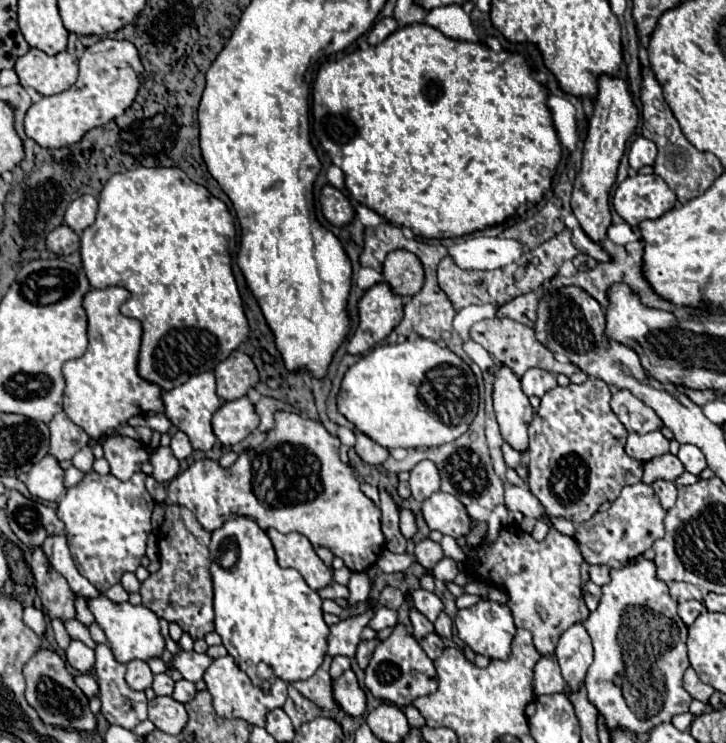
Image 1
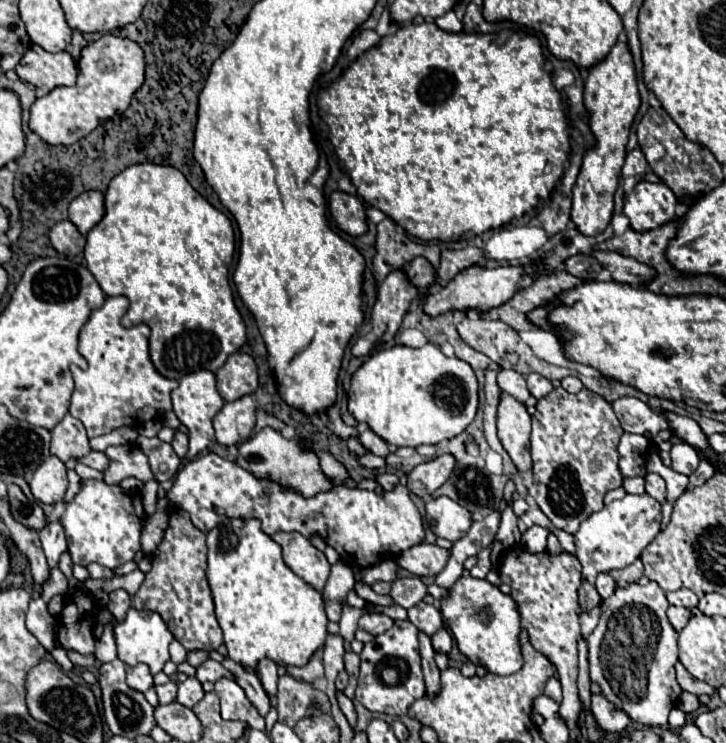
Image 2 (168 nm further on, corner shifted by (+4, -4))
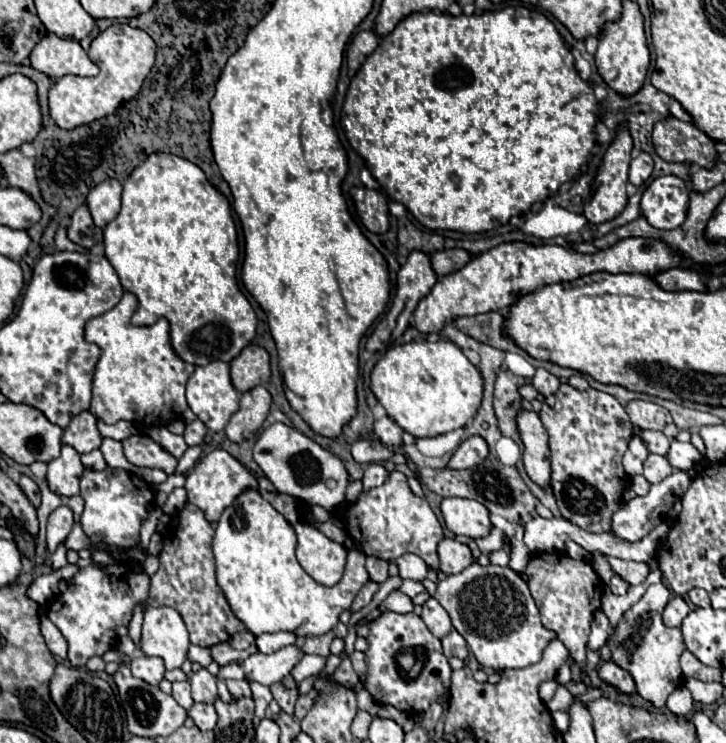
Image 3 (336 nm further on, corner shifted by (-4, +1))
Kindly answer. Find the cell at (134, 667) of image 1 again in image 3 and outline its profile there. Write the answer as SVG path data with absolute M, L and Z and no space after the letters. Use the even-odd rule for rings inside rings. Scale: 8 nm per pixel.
M138 657L132 659L132 675L150 683L150 685L158 685L164 679L164 661L160 657Z

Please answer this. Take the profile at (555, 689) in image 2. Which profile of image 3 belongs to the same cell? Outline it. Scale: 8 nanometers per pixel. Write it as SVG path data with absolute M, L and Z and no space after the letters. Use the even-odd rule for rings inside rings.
M560 685L558 687L558 691L556 691L556 695L546 703L546 707L554 713L554 711L566 711L570 705L574 703L574 697L570 695L570 691L564 687L564 685Z

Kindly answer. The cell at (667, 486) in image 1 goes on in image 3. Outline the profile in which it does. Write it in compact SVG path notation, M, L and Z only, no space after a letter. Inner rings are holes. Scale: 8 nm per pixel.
M650 453L648 459L644 461L644 477L646 477L650 483L662 481L662 479L668 477L672 471L674 471L674 469L672 469L670 463L666 461L666 457L662 457L662 455Z

